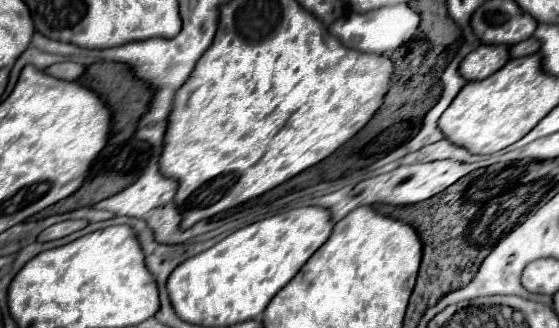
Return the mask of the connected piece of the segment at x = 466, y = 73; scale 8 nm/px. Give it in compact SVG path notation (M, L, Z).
M482 44L470 52L462 64L460 74L466 80L484 80L490 74L498 72L510 60L510 50L504 44Z

